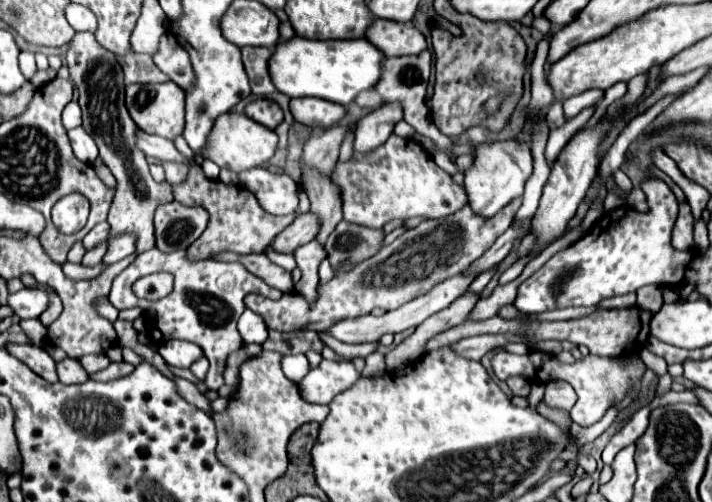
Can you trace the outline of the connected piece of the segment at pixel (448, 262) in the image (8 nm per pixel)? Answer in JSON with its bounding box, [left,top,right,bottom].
[244,197,522,331]

